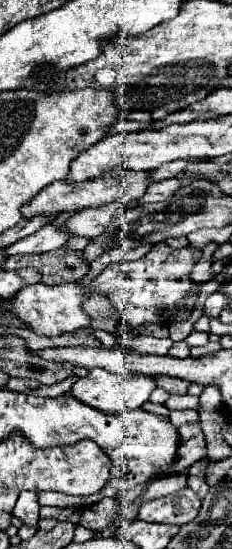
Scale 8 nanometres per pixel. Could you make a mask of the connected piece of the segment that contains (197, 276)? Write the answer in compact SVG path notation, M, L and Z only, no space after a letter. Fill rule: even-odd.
M206 245L204 249L202 249L202 253L204 253L204 257L198 261L198 265L194 267L194 273L192 273L192 281L196 281L196 283L204 283L204 281L210 281L210 279L214 279L214 273L212 273L212 263L214 263L214 251L216 251L216 245Z

